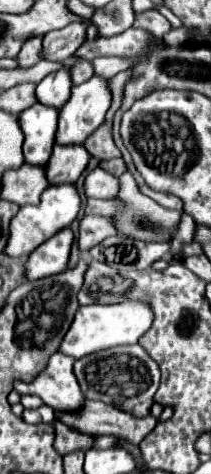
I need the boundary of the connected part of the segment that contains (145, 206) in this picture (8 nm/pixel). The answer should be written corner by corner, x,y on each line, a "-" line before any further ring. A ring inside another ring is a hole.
131,173
121,175
121,193
119,201
125,203
125,211
115,215
119,231
137,237
141,241
169,241
179,219
181,211
171,211
157,205
153,199
139,193

